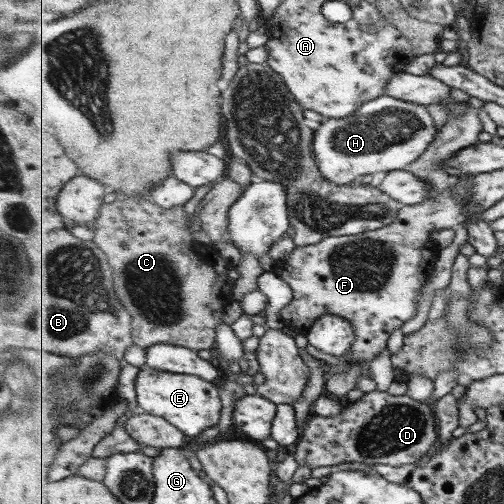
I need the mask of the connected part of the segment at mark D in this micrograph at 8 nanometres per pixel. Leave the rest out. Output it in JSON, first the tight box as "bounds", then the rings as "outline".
{"bounds":[297,391,440,470],"outline":[[[390,391],[363,395],[349,404],[339,416],[314,415],[297,443],[297,463],[310,470],[347,462],[365,465],[403,467],[417,463],[440,442],[439,420],[434,407],[412,396],[391,396]]]}

